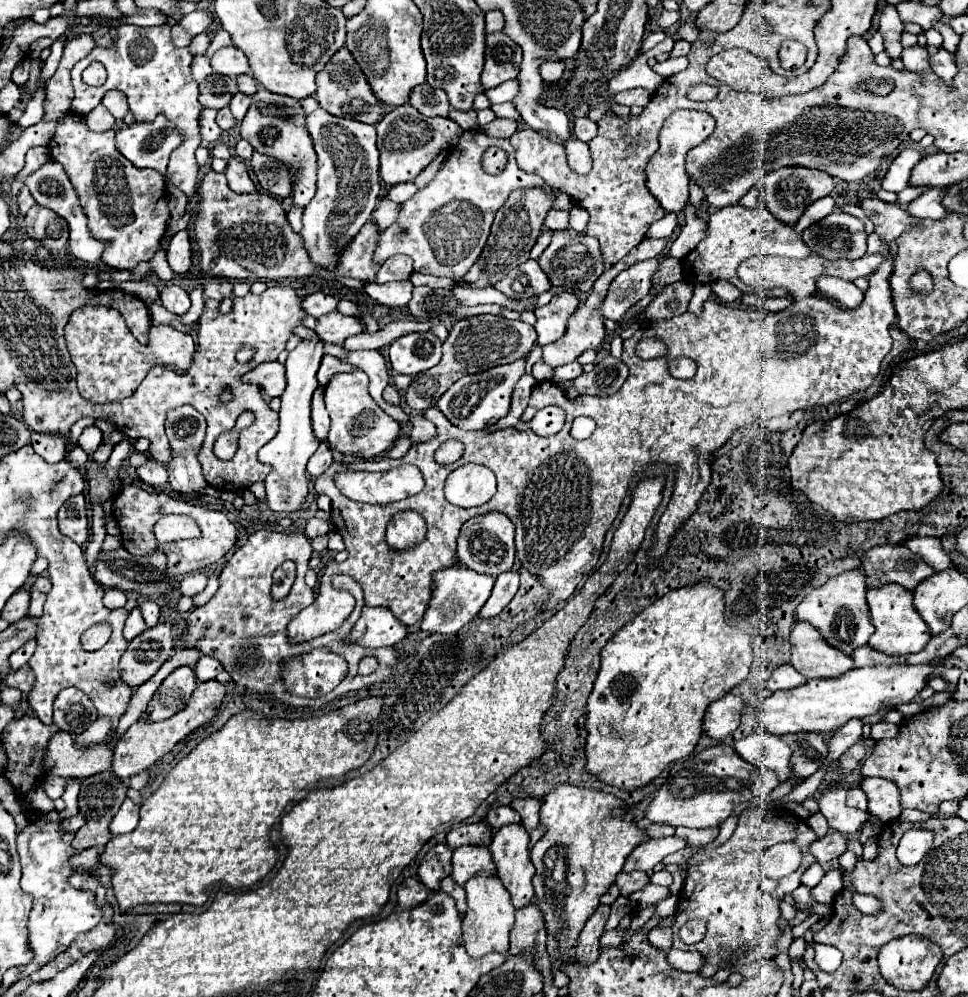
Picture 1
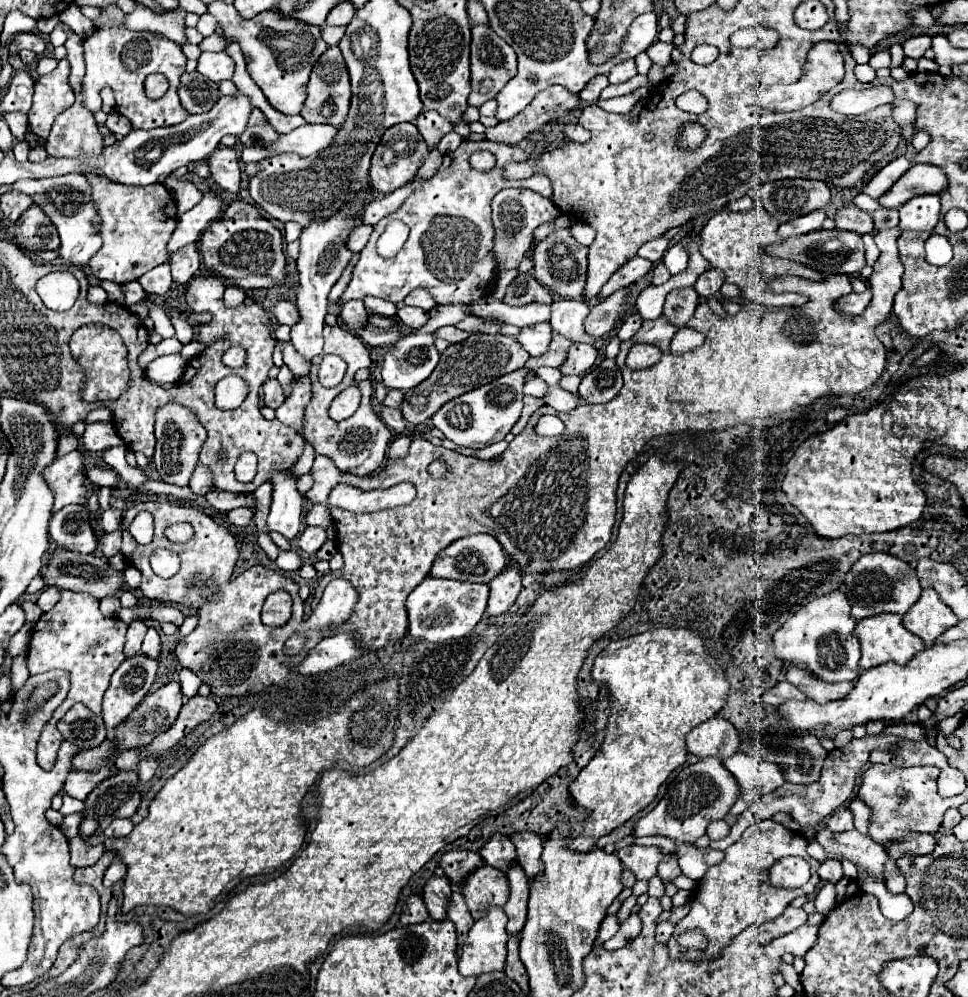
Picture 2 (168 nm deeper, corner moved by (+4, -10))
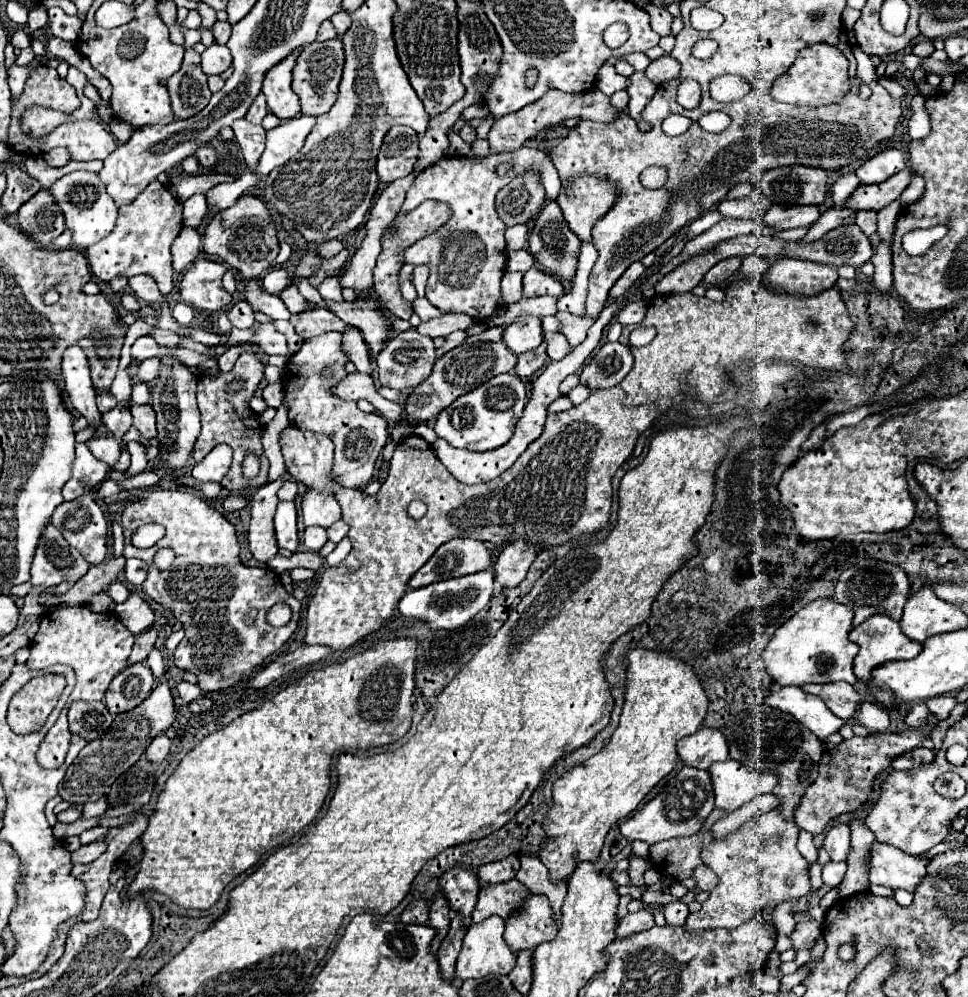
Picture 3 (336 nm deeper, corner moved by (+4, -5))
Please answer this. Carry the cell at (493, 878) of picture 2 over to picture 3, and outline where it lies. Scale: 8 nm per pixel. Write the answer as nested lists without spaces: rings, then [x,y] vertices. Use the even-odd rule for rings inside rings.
[[[516,879],[504,885],[494,885],[490,889],[480,889],[472,921],[480,923],[492,915],[508,919],[514,911],[518,911],[524,905],[526,897],[530,897],[530,891]]]

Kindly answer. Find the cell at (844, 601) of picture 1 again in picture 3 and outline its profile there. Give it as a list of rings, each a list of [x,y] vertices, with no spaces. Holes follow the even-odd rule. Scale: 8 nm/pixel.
[[[818,599],[800,609],[790,621],[786,621],[770,639],[764,649],[766,671],[778,685],[796,685],[806,683],[834,683],[848,681],[856,683],[852,673],[852,661],[858,653],[858,645],[848,639],[852,629],[852,609],[838,605],[834,599]]]

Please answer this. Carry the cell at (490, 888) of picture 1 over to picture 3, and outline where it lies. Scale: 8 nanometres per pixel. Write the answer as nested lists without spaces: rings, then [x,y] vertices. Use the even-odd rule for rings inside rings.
[[[488,917],[482,923],[472,923],[464,935],[464,945],[456,961],[456,977],[466,981],[466,979],[480,979],[490,973],[494,975],[508,975],[514,969],[516,957],[510,953],[510,947],[506,945],[502,937],[504,923],[500,917]]]

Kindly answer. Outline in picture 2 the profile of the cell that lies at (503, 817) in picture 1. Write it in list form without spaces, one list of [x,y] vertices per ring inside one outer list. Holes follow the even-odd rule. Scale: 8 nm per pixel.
[[[496,832],[482,846],[480,854],[482,854],[486,864],[490,864],[498,870],[506,870],[506,866],[510,866],[510,862],[514,860],[514,844],[510,838]]]

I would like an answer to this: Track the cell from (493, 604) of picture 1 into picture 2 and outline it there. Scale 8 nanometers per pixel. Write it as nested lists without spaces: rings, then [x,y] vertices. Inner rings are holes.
[[[510,566],[508,570],[498,574],[490,582],[490,598],[488,598],[486,616],[500,616],[500,614],[508,612],[510,606],[516,602],[520,588],[522,588],[518,570],[520,570],[518,566]]]

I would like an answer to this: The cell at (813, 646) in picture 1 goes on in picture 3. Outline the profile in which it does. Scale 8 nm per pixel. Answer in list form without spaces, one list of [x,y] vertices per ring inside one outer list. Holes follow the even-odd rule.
[[[836,681],[826,685],[804,685],[802,689],[806,693],[820,697],[826,703],[826,707],[840,719],[852,719],[860,707],[858,691],[846,681]]]

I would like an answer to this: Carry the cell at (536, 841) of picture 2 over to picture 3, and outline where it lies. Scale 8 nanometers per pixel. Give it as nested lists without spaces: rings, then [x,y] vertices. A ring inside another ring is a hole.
[[[521,854],[518,857],[521,866],[516,879],[522,881],[534,895],[538,895],[538,893],[546,895],[550,901],[550,907],[552,907],[554,921],[560,921],[560,915],[562,915],[560,907],[562,907],[562,901],[566,897],[566,889],[556,887],[550,881],[548,869],[537,856]]]

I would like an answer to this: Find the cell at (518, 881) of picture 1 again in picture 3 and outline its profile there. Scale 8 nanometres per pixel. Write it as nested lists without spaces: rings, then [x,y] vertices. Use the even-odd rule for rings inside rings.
[[[530,895],[528,903],[522,905],[522,909],[506,921],[504,941],[508,943],[512,953],[518,953],[552,941],[556,935],[558,927],[552,919],[550,903],[546,901],[546,897]]]

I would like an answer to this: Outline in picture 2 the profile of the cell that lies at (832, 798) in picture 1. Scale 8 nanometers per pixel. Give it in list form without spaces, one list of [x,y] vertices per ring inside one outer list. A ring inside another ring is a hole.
[[[822,826],[816,834],[816,840],[824,846],[824,850],[832,856],[842,854],[852,860],[860,872],[868,872],[876,878],[884,878],[884,862],[888,858],[882,844],[874,842],[870,836],[860,834],[858,830],[850,832],[830,832],[828,826]]]

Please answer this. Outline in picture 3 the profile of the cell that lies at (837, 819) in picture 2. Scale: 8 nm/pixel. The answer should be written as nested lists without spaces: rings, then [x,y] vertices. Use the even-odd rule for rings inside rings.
[[[836,821],[828,831],[824,839],[824,849],[830,855],[830,861],[846,861],[848,849],[850,849],[850,827]]]

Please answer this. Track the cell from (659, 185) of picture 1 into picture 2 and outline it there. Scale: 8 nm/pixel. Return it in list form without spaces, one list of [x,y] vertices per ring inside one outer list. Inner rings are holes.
[[[686,122],[682,124],[680,132],[678,132],[678,146],[682,150],[696,150],[698,146],[702,146],[708,138],[708,132],[702,124],[698,122]]]

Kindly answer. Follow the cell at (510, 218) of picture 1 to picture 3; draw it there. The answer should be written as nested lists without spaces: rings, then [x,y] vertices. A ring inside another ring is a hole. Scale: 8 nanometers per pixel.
[[[526,171],[514,177],[496,195],[496,211],[508,227],[530,221],[538,215],[538,209],[542,205],[544,187],[540,183],[540,175],[534,171]]]

